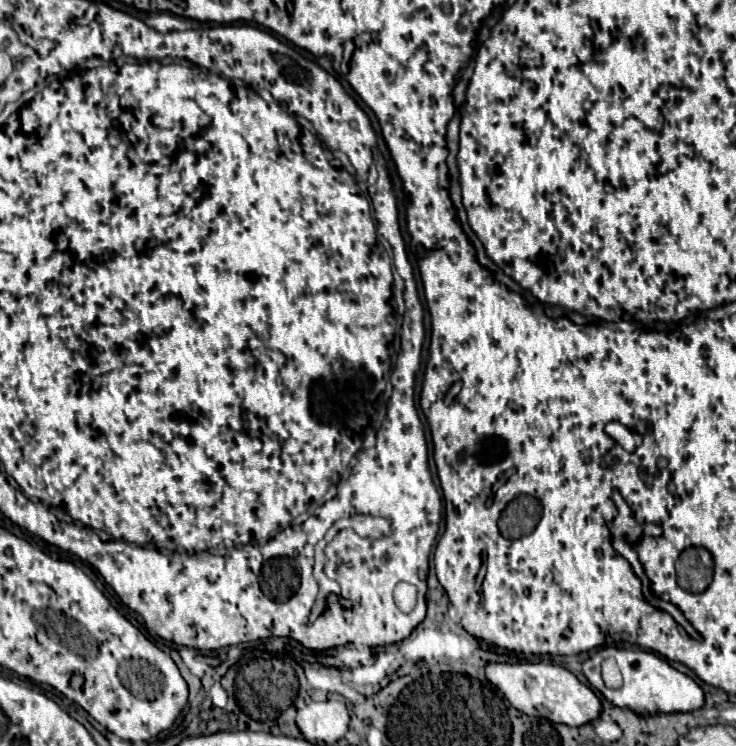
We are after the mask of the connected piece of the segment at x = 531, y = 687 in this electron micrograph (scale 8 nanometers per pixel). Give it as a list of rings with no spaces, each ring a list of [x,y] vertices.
[[[492,662],[486,666],[488,680],[506,696],[506,700],[528,716],[546,718],[550,722],[562,722],[566,726],[584,726],[594,722],[602,712],[602,702],[592,688],[584,686],[572,672],[556,664],[498,664]]]

